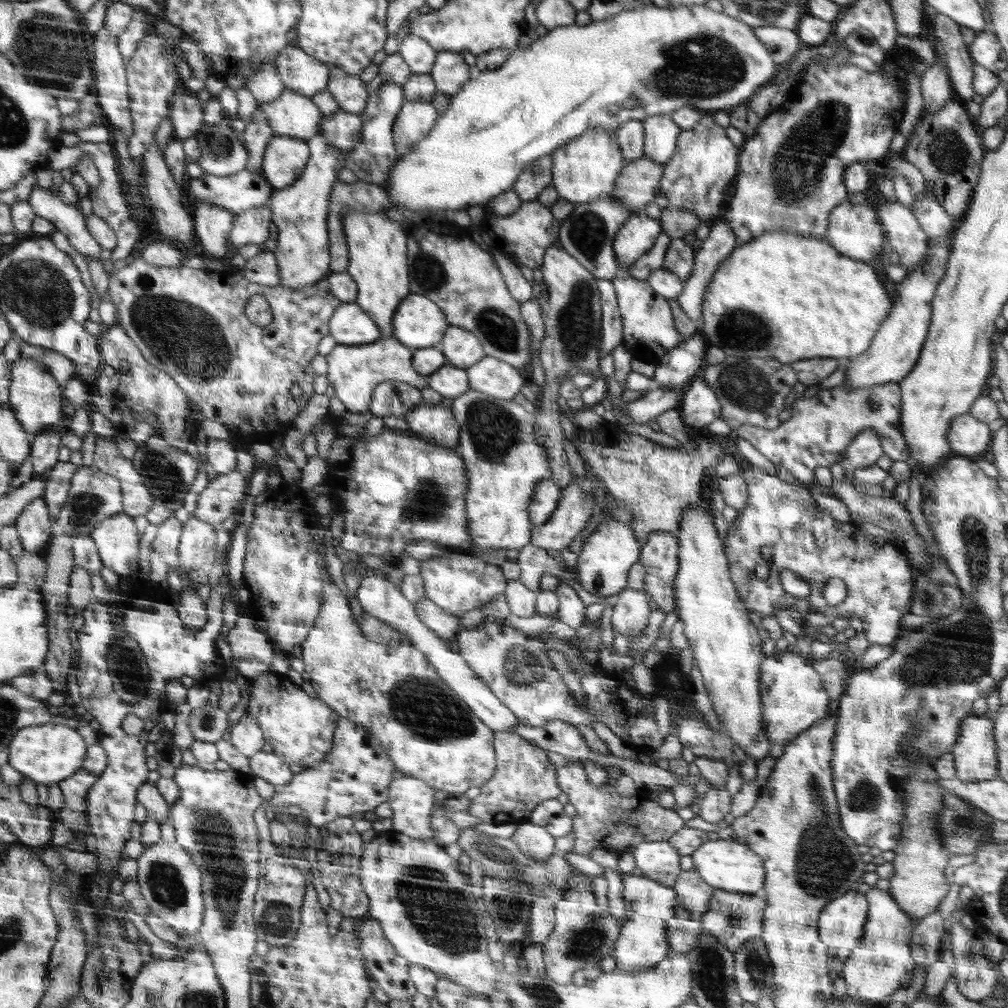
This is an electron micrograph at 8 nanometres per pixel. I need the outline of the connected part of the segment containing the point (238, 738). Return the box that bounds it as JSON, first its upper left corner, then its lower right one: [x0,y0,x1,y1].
[227,715,265,758]

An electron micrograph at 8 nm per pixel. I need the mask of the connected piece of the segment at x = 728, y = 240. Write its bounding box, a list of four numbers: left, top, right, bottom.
[676,218,737,323]

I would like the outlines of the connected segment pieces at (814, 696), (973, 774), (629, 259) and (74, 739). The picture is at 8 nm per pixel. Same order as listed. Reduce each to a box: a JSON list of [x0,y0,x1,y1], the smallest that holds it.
[[760,650,830,744],[951,714,999,782],[614,211,662,272],[7,722,88,785]]

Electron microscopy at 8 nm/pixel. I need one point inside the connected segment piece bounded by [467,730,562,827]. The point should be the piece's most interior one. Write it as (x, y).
(524, 777)

